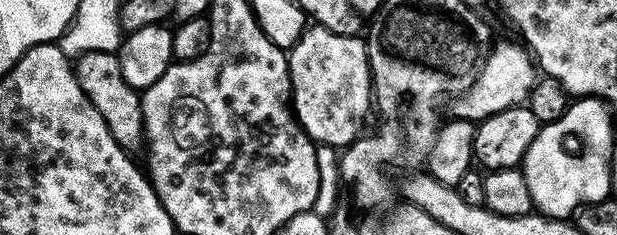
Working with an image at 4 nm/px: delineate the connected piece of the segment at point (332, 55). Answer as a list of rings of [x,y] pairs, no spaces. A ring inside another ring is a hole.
[[[311,27],[289,50],[287,66],[291,72],[291,99],[299,125],[311,140],[323,145],[346,147],[364,132],[363,120],[373,109],[371,64],[367,58],[367,42],[362,36],[346,37],[330,33],[327,29]]]

